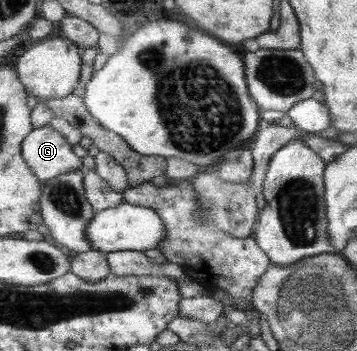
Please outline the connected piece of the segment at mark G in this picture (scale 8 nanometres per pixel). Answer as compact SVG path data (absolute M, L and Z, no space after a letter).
M49 124L33 128L22 141L21 153L26 164L42 183L67 173L83 171L83 159L72 151L71 145L63 134Z

